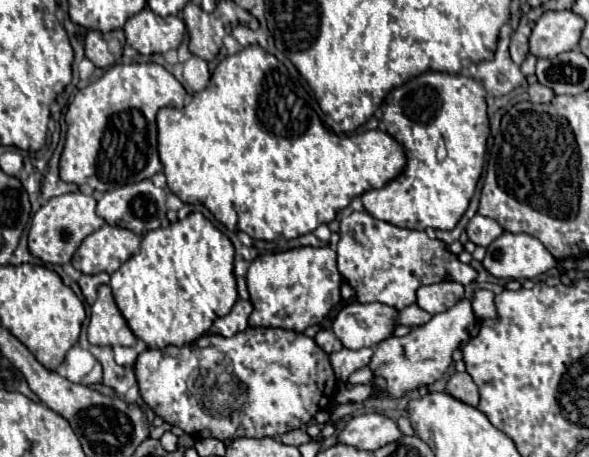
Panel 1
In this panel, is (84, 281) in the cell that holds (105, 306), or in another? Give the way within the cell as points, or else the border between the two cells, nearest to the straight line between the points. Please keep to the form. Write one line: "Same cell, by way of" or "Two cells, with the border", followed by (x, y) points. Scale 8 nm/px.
Two cells, with the border (92, 306), (96, 302), (98, 296), (98, 289), (102, 285), (109, 285)

